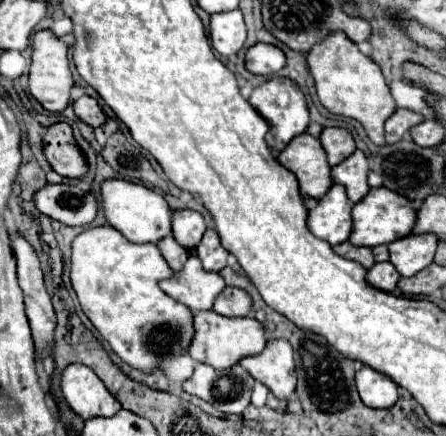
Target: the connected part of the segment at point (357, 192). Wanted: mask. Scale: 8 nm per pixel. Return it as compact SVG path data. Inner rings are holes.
M359 149L351 157L347 157L343 163L335 165L331 171L333 181L347 189L351 203L359 203L361 197L369 193L371 187L367 183L367 175L369 175L369 163L365 153Z

